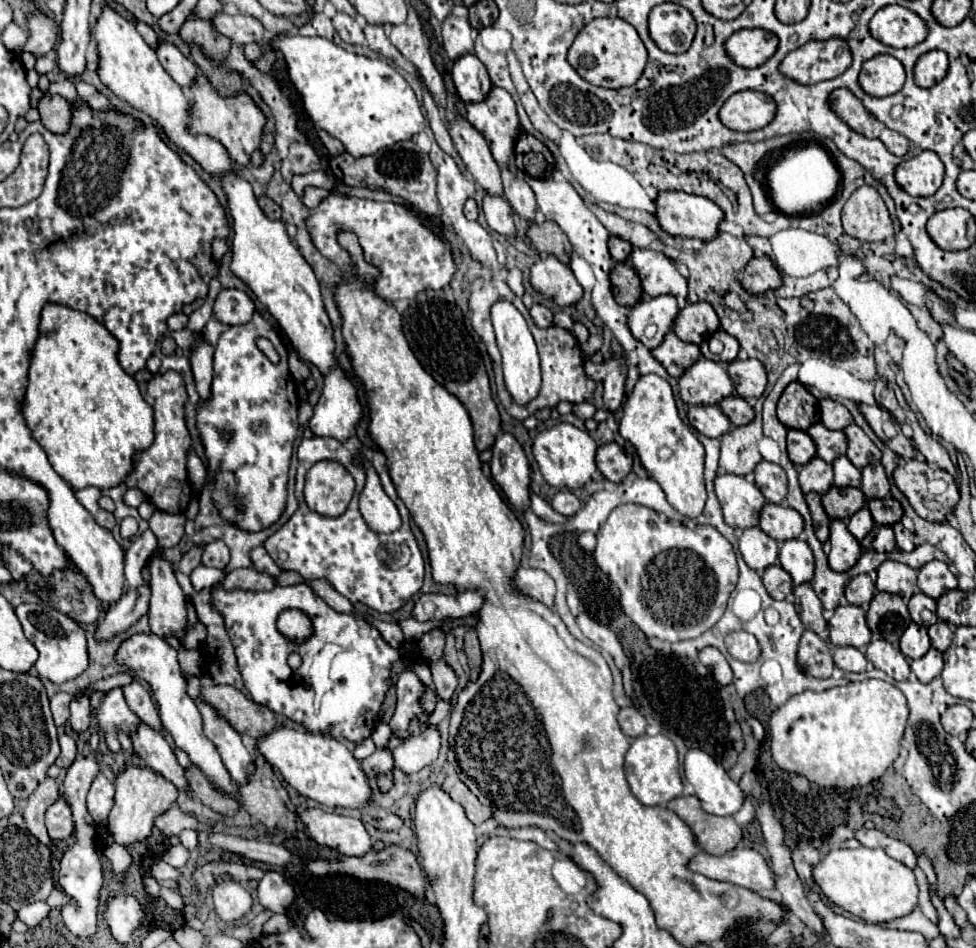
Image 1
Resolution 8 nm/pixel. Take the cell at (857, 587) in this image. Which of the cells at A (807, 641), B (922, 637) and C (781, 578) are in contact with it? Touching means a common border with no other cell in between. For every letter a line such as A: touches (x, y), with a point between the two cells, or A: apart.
A: apart
B: apart
C: apart

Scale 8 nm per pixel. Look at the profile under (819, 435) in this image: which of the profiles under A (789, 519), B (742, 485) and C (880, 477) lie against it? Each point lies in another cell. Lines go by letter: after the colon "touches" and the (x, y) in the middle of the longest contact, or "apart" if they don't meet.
A: apart
B: apart
C: apart

